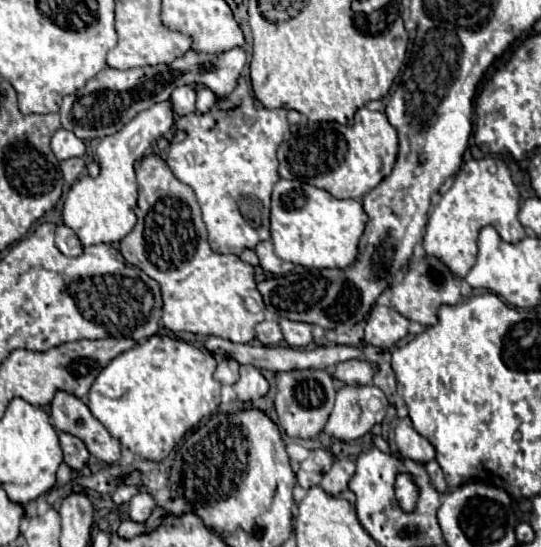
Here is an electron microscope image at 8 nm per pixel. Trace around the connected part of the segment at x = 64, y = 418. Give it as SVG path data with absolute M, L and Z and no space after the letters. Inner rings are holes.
M63 390L55 392L51 402L51 422L57 430L81 438L95 458L107 464L121 458L121 442L107 432L107 428L89 412L87 404L77 396Z

